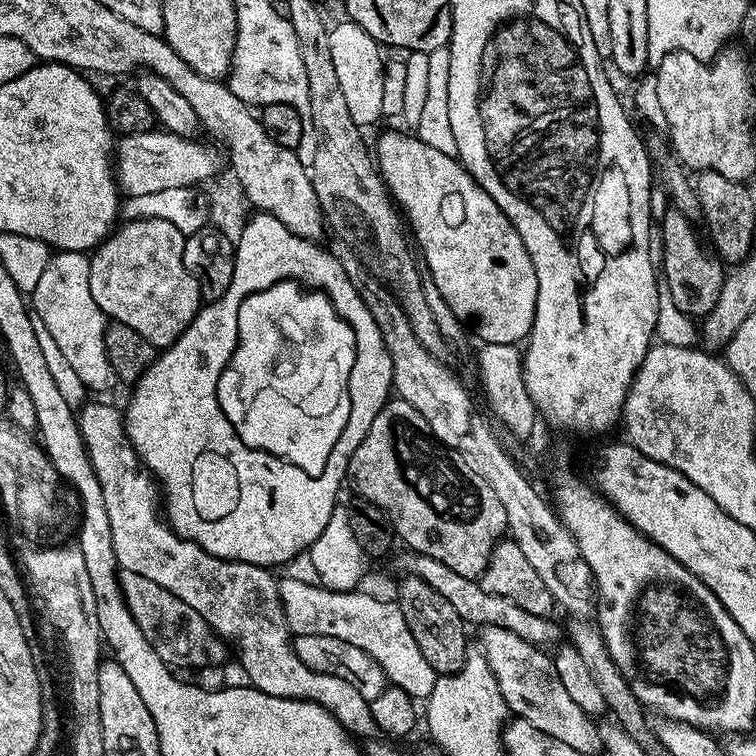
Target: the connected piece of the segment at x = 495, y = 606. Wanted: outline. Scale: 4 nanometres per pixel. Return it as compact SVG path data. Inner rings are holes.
M419 554L413 555L411 558L413 559L411 571L423 578L430 586L434 586L434 590L438 590L438 594L442 594L442 598L446 598L446 602L450 602L450 606L454 606L454 610L458 610L460 617L469 625L502 626L506 630L518 634L518 638L526 638L526 642L537 646L549 646L548 644L552 643L555 645L557 643L555 640L562 636L561 625L559 628L554 622L555 619L526 614L526 610L522 610L508 598L482 590L482 586L476 580L466 578L462 574L454 574L454 570L450 570L450 566L446 566L440 560Z

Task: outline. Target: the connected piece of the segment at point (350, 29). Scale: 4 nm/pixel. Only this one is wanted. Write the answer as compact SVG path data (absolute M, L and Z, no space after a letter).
M351 22L343 23L337 28L335 25L330 31L330 55L334 61L334 70L338 73L338 83L342 86L342 95L346 98L346 107L350 110L350 118L354 118L354 122L358 125L367 126L384 116L382 82L384 81L385 62L381 56L381 45L377 44L374 38L370 38L370 34L366 34L366 30L362 30L362 26Z

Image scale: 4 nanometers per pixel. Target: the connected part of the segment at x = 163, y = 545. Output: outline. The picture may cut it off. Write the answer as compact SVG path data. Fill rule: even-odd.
M92 402L85 403L78 412L78 432L84 439L86 447L86 456L90 461L92 459L92 468L96 471L96 480L100 483L98 488L99 495L106 498L105 510L110 514L110 534L114 538L114 554L116 555L116 563L119 567L126 571L134 571L136 574L142 574L144 578L150 578L153 582L158 582L158 586L162 586L166 590L170 590L170 594L174 594L178 598L182 598L182 602L186 602L186 606L190 606L194 610L198 610L198 614L202 614L202 618L206 618L208 625L212 627L218 635L220 635L225 642L227 642L240 655L240 664L244 667L244 672L248 675L247 683L259 690L265 692L267 696L277 696L278 698L290 698L291 700L309 700L318 706L322 706L330 714L334 714L334 718L338 718L338 722L347 732L352 733L353 737L372 738L377 735L378 729L375 724L374 714L371 713L370 701L362 698L362 694L358 694L358 690L354 690L354 686L350 686L350 682L345 682L343 678L334 678L334 674L318 674L318 670L310 670L310 666L306 666L306 662L302 662L302 658L298 658L296 653L296 645L293 637L290 635L288 626L288 618L286 615L286 606L280 601L280 585L277 577L272 577L273 574L269 569L260 568L256 564L247 564L246 562L238 562L237 560L223 560L214 554L210 554L206 550L202 550L193 540L183 540L177 532L172 531L171 527L162 519L162 512L156 509L156 503L161 503L162 489L155 476L144 467L140 455L135 448L128 441L126 429L122 419L121 409L111 408L108 404L92 404Z

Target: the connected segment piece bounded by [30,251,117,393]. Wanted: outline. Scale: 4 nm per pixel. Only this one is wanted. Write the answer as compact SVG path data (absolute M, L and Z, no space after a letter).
M57 251L49 255L46 271L42 273L38 286L30 293L30 307L38 312L39 317L46 322L51 337L58 342L63 356L71 363L71 368L78 374L81 381L88 390L93 393L104 392L111 384L117 383L116 371L110 366L110 358L106 354L106 342L104 341L104 330L106 317L102 310L94 302L93 294L90 294L90 259L83 252Z

